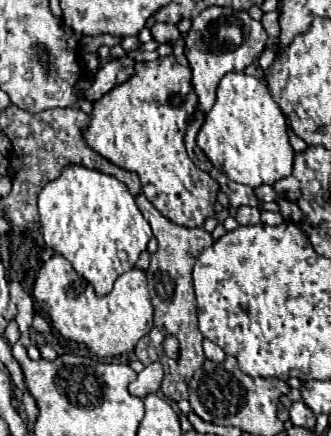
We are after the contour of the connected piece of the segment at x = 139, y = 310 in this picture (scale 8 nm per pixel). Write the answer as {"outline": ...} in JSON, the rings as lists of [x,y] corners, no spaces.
{"outline":[[[53,254],[37,274],[33,298],[63,338],[83,342],[101,358],[131,352],[135,344],[153,328],[153,306],[147,290],[147,278],[139,268],[131,268],[129,272],[121,274],[111,294],[97,296],[93,286],[75,272],[69,260],[65,260],[61,254]]]}

